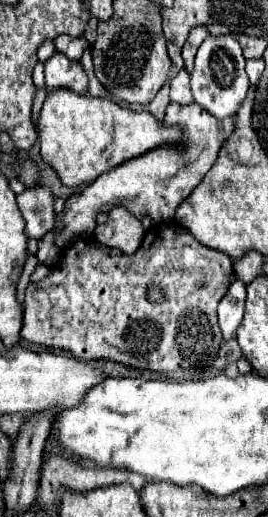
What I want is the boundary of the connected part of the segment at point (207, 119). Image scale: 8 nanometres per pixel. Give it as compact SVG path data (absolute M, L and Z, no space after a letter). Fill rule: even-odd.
M170 103L168 109L166 109L164 125L178 125L182 129L182 133L184 133L184 139L180 139L180 143L166 143L166 145L162 145L158 149L150 149L148 153L122 163L120 167L116 167L116 169L100 175L80 195L74 195L66 203L66 209L64 209L64 229L62 229L62 233L56 233L56 245L60 249L68 247L72 243L72 237L90 235L94 231L94 227L96 227L94 217L98 213L108 213L112 207L118 207L118 205L126 207L138 221L142 221L144 217L150 217L154 223L172 223L174 221L176 207L198 185L198 181L204 177L204 173L212 167L212 161L216 161L220 145L228 139L228 133L232 133L232 129L234 129L234 117L232 117L232 121L216 121L210 113L204 113L204 109L200 109L196 103L192 103L192 105Z

